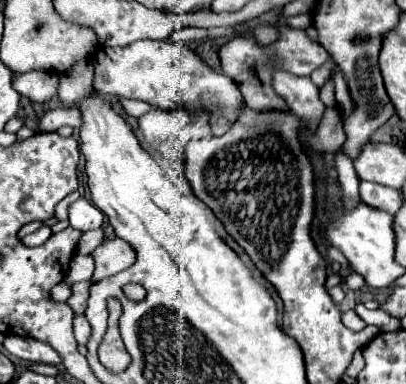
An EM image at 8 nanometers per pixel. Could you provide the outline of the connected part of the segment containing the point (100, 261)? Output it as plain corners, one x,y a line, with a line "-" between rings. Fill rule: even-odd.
107,237
93,253
91,257
95,259
95,271
91,281
101,281
105,277
117,275
123,269
131,267
135,261
135,251
131,249
131,245
127,245
127,241
119,239
119,237

